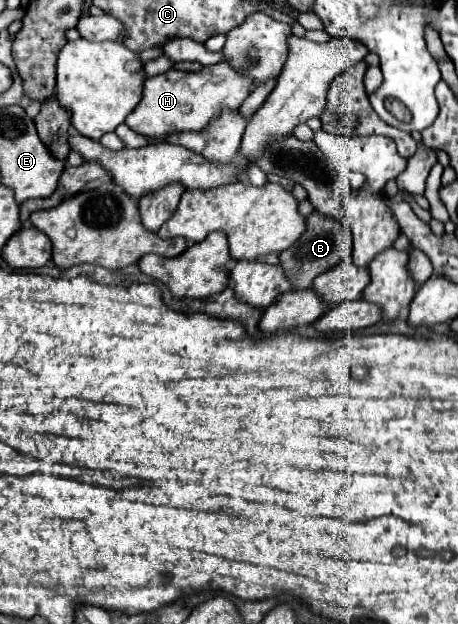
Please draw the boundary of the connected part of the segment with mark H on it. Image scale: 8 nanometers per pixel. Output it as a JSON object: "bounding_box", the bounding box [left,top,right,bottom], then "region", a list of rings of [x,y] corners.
{"bounding_box":[126,63,254,139],"region":[[[228,63],[208,65],[194,73],[172,69],[168,73],[146,79],[142,101],[126,117],[126,125],[136,133],[152,139],[170,135],[174,131],[200,131],[214,117],[218,117],[224,107],[238,109],[250,95],[252,85],[254,81],[250,77],[244,77],[244,73],[232,69]]]}

